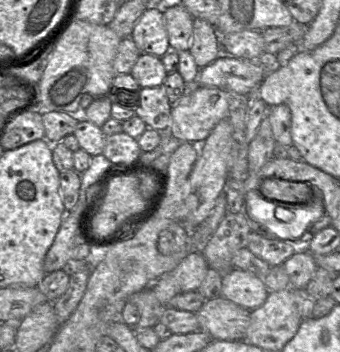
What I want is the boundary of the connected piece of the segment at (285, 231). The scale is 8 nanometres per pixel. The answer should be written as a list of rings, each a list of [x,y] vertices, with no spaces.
[[[247,191],[245,194],[245,203],[243,214],[258,223],[266,230],[265,236],[268,238],[279,239],[283,241],[299,242],[311,226],[319,221],[324,214],[323,198],[320,198],[313,192],[312,199],[303,205],[291,205],[281,202],[272,202],[266,200],[259,192]]]

